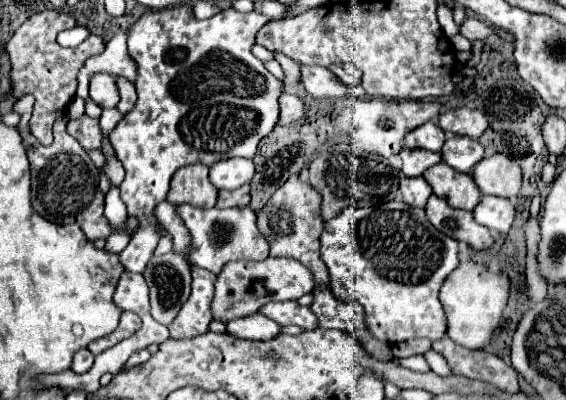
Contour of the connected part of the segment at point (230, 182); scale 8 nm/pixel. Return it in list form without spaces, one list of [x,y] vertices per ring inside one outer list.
[[[228,159],[210,167],[210,181],[216,189],[238,189],[254,177],[252,159]]]

